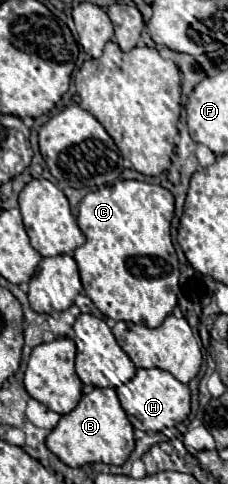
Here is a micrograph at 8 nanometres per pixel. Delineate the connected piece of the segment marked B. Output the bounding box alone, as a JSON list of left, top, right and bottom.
[47,388,135,468]

